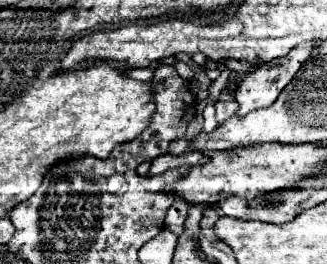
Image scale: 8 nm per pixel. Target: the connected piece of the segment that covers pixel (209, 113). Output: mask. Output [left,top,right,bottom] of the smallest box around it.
[204,101,216,133]

